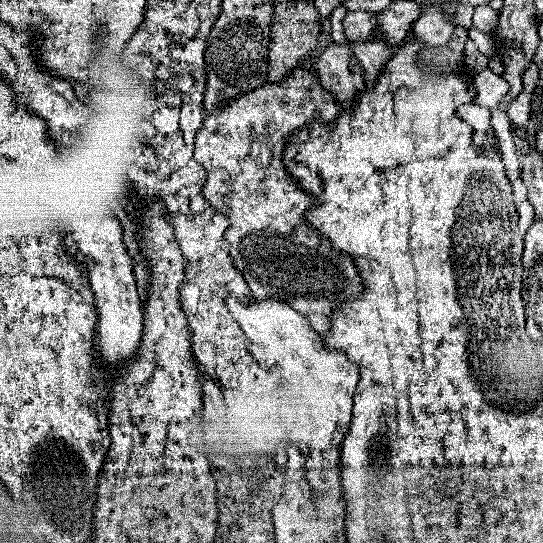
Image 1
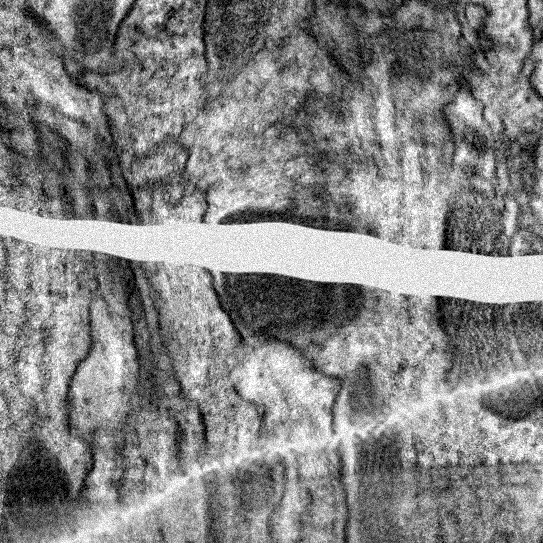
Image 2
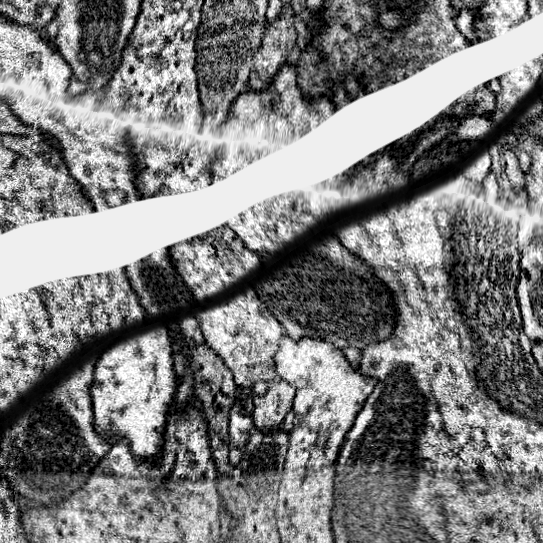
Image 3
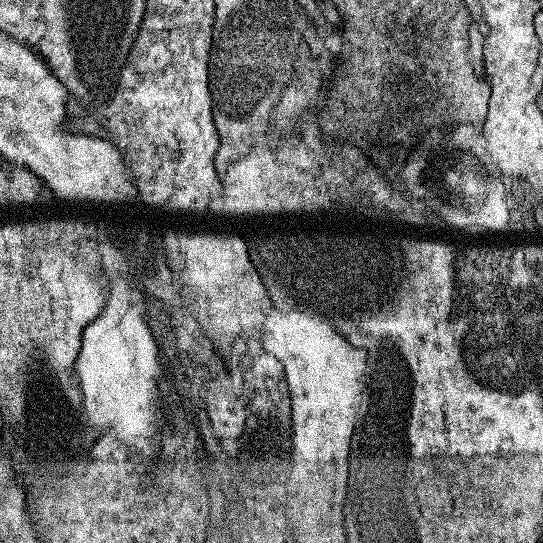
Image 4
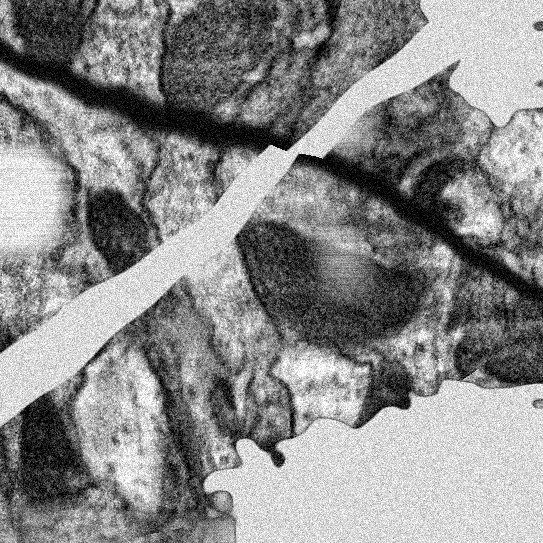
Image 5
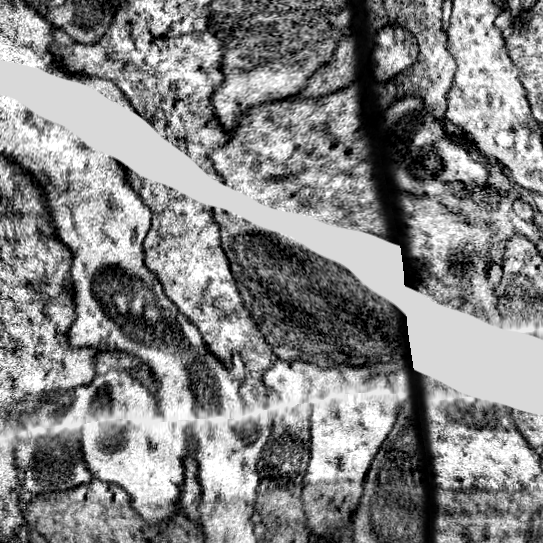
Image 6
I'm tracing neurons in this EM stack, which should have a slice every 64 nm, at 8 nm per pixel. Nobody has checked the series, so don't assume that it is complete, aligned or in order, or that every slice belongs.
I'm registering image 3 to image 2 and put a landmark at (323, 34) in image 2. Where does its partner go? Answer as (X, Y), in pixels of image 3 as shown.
(304, 60)

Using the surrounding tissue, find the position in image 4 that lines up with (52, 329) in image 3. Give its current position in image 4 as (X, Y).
(3, 239)

